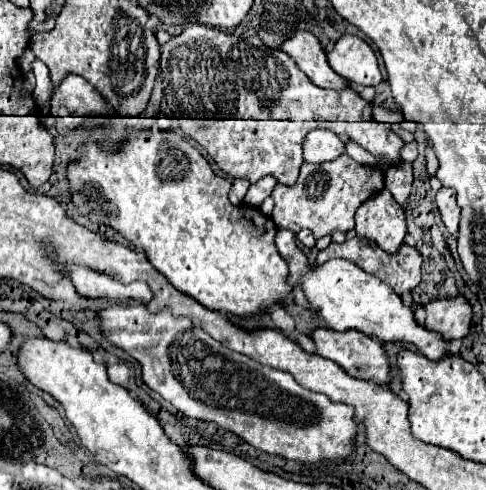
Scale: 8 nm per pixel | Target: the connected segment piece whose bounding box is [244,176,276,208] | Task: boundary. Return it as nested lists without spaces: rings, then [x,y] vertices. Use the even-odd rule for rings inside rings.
[[[266,176],[266,178],[258,180],[256,184],[252,184],[252,186],[248,188],[248,192],[246,192],[246,196],[244,196],[244,204],[258,208],[258,206],[262,204],[262,200],[272,194],[274,186],[276,186],[276,180],[274,180],[272,176]]]

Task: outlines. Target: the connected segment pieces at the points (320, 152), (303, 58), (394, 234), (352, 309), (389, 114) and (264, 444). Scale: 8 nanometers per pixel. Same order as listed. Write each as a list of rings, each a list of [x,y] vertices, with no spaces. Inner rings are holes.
[[[318,128],[306,134],[302,150],[304,150],[304,162],[322,164],[336,160],[344,152],[344,142],[338,138],[338,134]]]
[[[298,30],[294,32],[292,38],[288,38],[282,44],[282,50],[294,58],[298,68],[310,78],[312,84],[320,88],[332,88],[332,90],[342,90],[348,88],[350,84],[340,78],[330,64],[326,62],[326,52],[322,50],[318,38],[310,32]]]
[[[384,188],[356,210],[356,236],[376,242],[384,252],[394,254],[408,234],[406,216],[400,204]]]
[[[290,230],[276,232],[276,248],[280,256],[290,266],[288,282],[292,286],[300,284],[308,302],[318,310],[318,316],[326,322],[328,328],[344,332],[344,330],[358,330],[362,334],[374,336],[380,342],[400,342],[414,346],[420,354],[428,356],[428,360],[438,360],[450,354],[450,342],[444,340],[438,332],[426,330],[414,320],[414,312],[404,300],[382,280],[372,274],[366,274],[362,268],[348,260],[328,260],[324,266],[316,266],[314,270],[308,266],[308,258],[302,250],[298,250],[294,242],[294,234]]]
[[[374,106],[372,108],[372,116],[374,116],[374,120],[380,120],[380,122],[402,122],[404,120],[404,116],[400,114],[400,112],[392,112],[392,110],[386,110],[386,108],[378,108],[378,106]]]
[[[56,264],[56,270],[70,274],[82,298],[100,302],[108,298],[112,302],[112,306],[96,310],[102,334],[112,346],[128,352],[142,366],[142,382],[182,414],[216,422],[250,446],[286,460],[332,464],[348,460],[356,452],[354,438],[358,428],[352,406],[332,402],[326,394],[302,388],[292,374],[262,366],[220,346],[220,342],[196,328],[188,318],[174,318],[170,310],[150,312],[146,304],[153,294],[144,282],[122,284],[88,266],[76,264]],[[129,299],[137,299],[141,304],[129,305]]]

